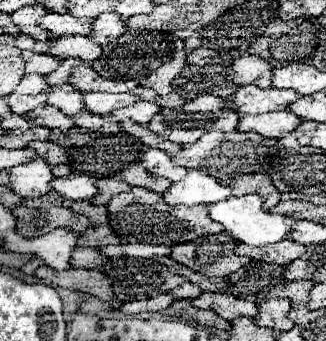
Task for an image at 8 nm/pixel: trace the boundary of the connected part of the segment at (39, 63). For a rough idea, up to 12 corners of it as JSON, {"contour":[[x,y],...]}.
{"contour":[[24,51],[24,73],[48,75],[60,65],[56,57]]}

